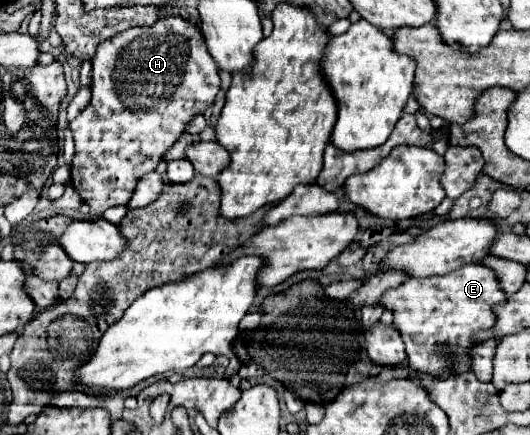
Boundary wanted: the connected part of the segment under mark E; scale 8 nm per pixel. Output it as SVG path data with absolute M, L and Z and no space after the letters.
M463 265L441 277L407 279L399 287L387 289L379 305L393 311L393 325L407 347L409 367L439 375L443 371L463 373L469 369L471 359L467 351L473 347L469 335L479 329L491 329L495 325L491 307L505 301L505 293L491 269L483 265Z

